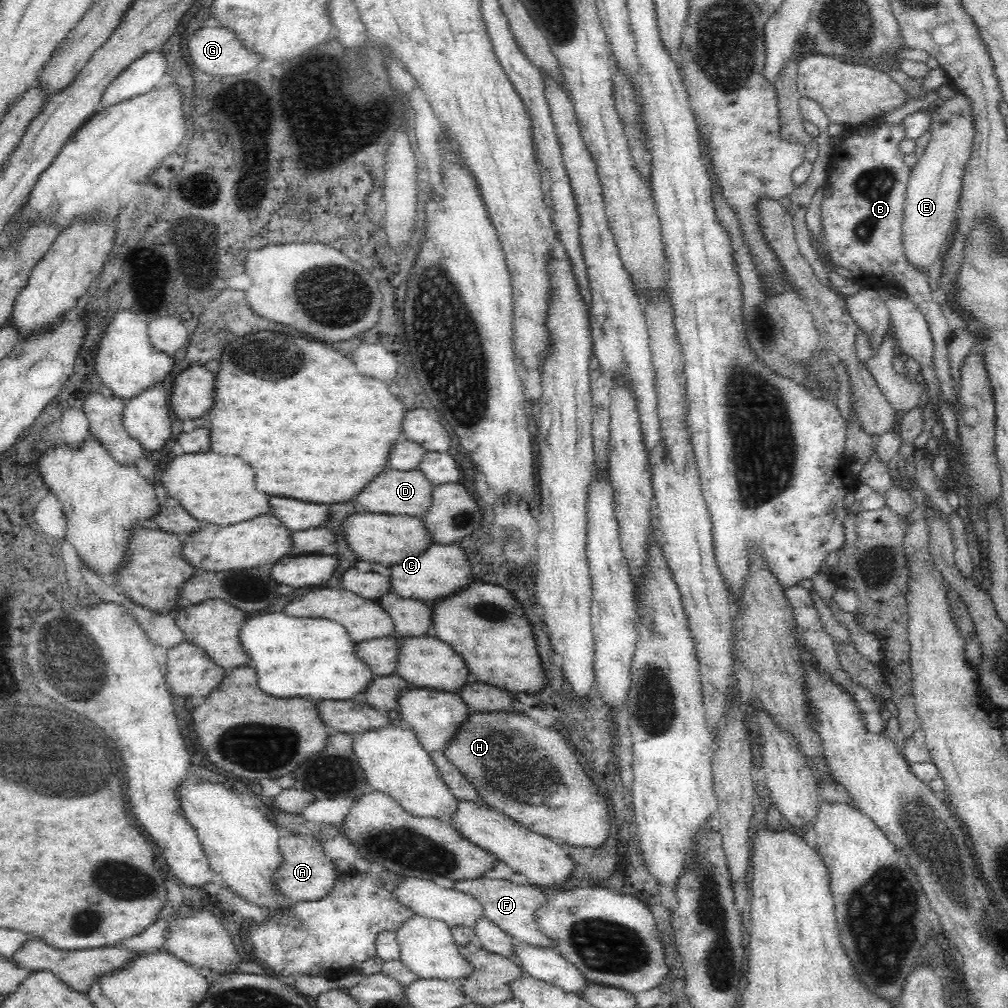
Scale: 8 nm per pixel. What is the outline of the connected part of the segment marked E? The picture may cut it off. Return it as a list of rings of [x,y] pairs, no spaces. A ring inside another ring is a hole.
[[[962,92],[932,107],[930,140],[917,164],[911,169],[907,184],[903,227],[903,249],[909,263],[926,270],[934,265],[940,248],[947,242],[956,218],[962,181],[971,157],[975,125],[970,101]]]

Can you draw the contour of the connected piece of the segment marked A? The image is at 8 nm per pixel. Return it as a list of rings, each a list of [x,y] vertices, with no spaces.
[[[286,832],[277,846],[282,855],[282,864],[279,864],[272,874],[273,886],[290,902],[301,903],[326,896],[341,875],[330,859],[324,855],[320,842],[310,836]]]

